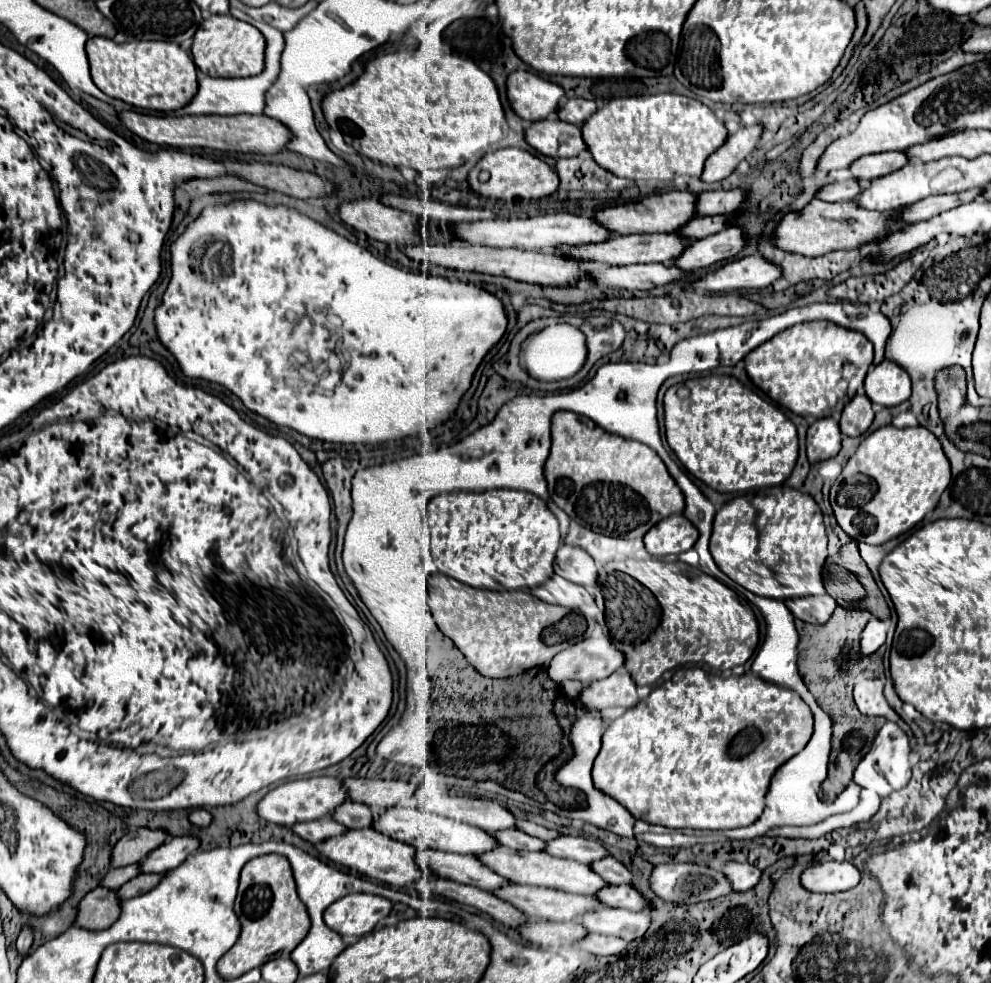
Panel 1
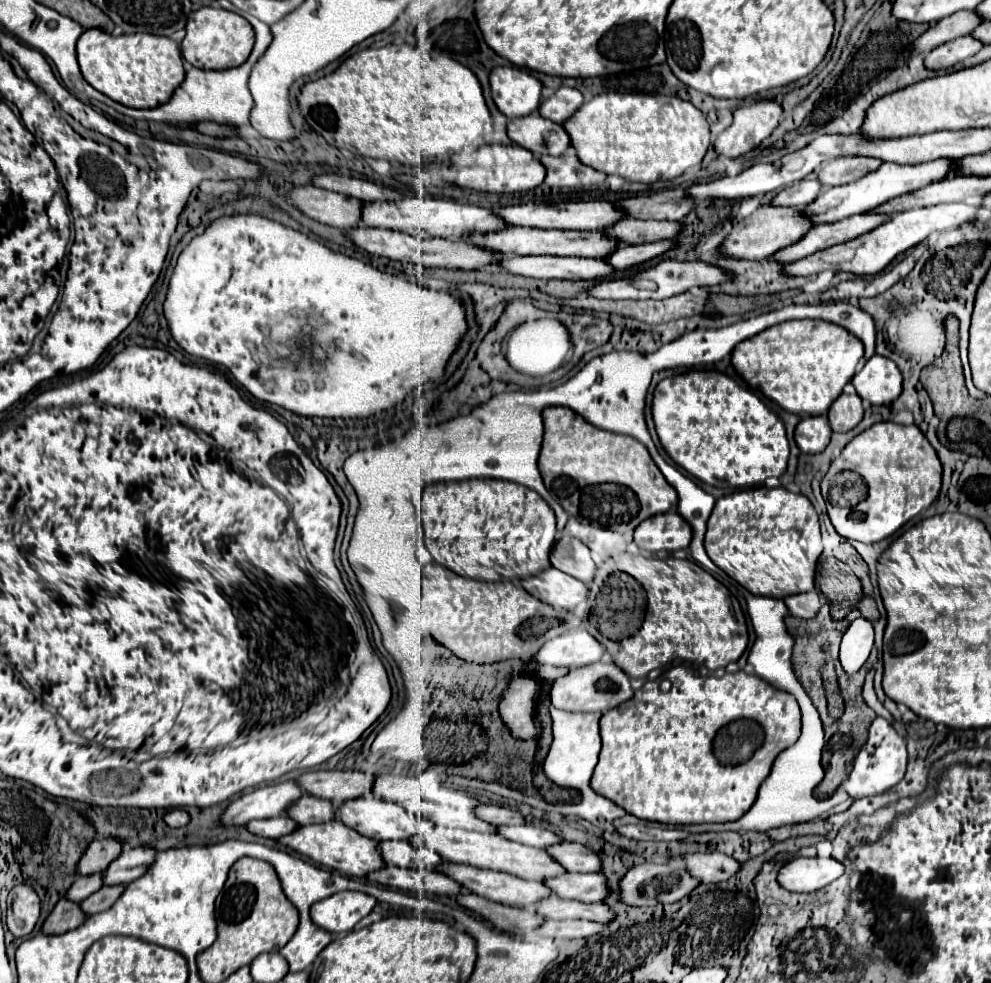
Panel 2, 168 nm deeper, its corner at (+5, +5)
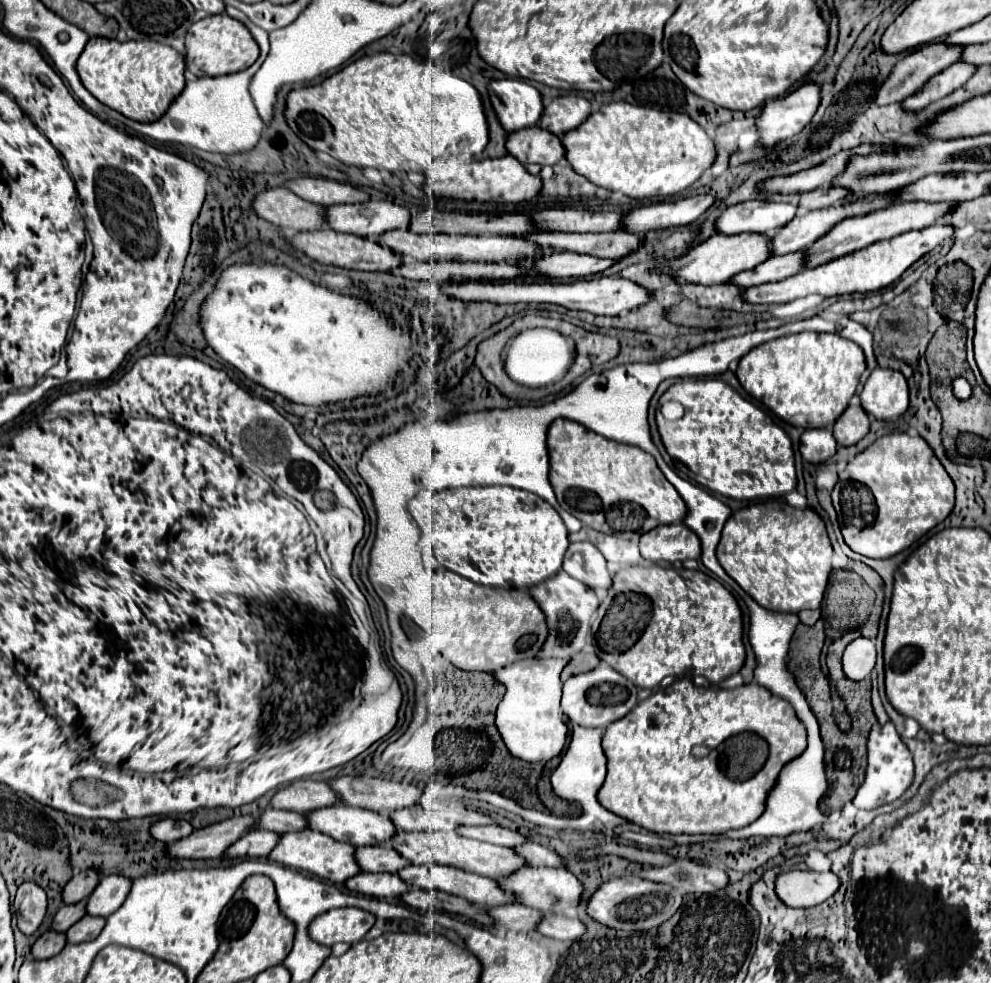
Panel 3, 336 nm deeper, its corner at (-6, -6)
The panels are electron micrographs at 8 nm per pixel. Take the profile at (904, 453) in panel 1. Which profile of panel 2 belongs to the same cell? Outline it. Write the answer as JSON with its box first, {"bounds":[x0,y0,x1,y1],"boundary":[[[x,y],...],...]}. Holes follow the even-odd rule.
{"bounds":[822,422,940,544],"boundary":[[[878,422],[848,442],[840,458],[832,462],[822,494],[836,532],[848,540],[872,544],[892,536],[910,518],[928,508],[940,492],[940,482],[940,460],[918,426]],[[854,478],[860,478],[864,488],[854,488]],[[862,490],[866,494],[852,494]],[[844,492],[858,500],[846,500]]]}

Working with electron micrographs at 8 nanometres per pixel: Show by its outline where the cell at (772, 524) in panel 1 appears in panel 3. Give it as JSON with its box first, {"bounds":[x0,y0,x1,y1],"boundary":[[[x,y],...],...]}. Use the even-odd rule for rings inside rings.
{"bounds":[717,499,833,613],"boundary":[[[775,499],[747,505],[729,517],[717,553],[727,575],[761,607],[783,613],[821,607],[831,575],[833,547],[823,519],[813,509],[795,509]]]}

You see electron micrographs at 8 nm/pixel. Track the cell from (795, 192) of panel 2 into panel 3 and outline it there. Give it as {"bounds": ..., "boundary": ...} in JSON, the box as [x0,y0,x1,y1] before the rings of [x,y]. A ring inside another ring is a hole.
{"bounds":[715,199,797,237],"boundary":[[[751,199],[727,207],[715,221],[715,231],[725,235],[767,233],[769,237],[791,221],[797,213],[793,203],[775,203],[767,199]]]}

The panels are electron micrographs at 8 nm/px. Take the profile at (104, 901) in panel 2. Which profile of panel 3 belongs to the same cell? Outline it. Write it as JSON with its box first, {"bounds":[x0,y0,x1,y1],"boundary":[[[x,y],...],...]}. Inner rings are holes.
{"bounds":[65,915,105,943],"boundary":[[[85,915],[73,927],[69,927],[69,931],[65,933],[67,935],[67,943],[91,941],[91,939],[95,939],[101,933],[103,925],[105,925],[105,919],[103,917],[87,917]]]}

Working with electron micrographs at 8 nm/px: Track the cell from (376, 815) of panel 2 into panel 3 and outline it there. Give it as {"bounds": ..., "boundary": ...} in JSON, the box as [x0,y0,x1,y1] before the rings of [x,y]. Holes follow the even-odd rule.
{"bounds":[307,805,397,847],"boundary":[[[331,805],[307,813],[307,827],[353,847],[381,845],[397,833],[385,815],[347,805]]]}

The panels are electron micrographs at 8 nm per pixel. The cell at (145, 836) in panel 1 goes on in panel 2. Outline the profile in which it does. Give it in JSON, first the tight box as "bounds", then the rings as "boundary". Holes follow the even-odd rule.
{"bounds":[78,838,122,874],"boundary":[[[100,838],[94,840],[88,850],[84,852],[80,864],[78,864],[78,872],[80,874],[96,874],[96,872],[104,872],[112,860],[116,856],[122,854],[122,842],[118,838]]]}

